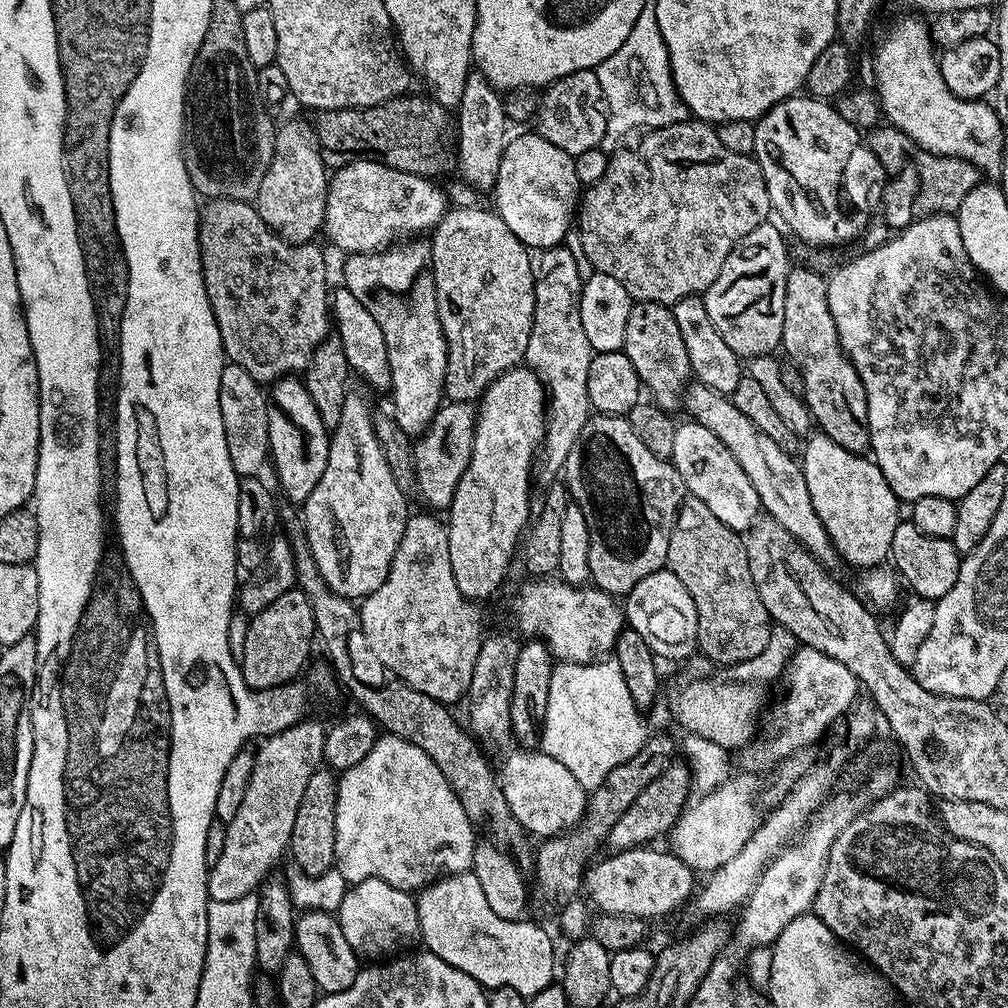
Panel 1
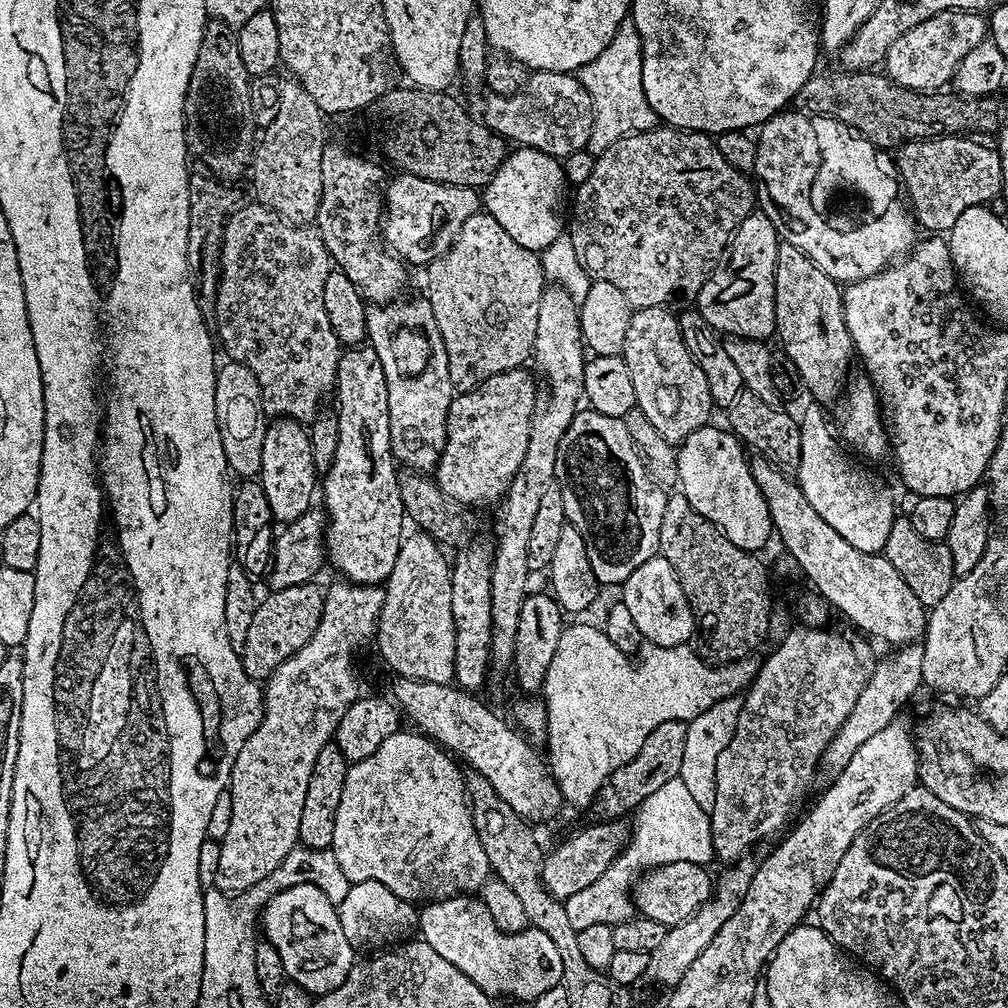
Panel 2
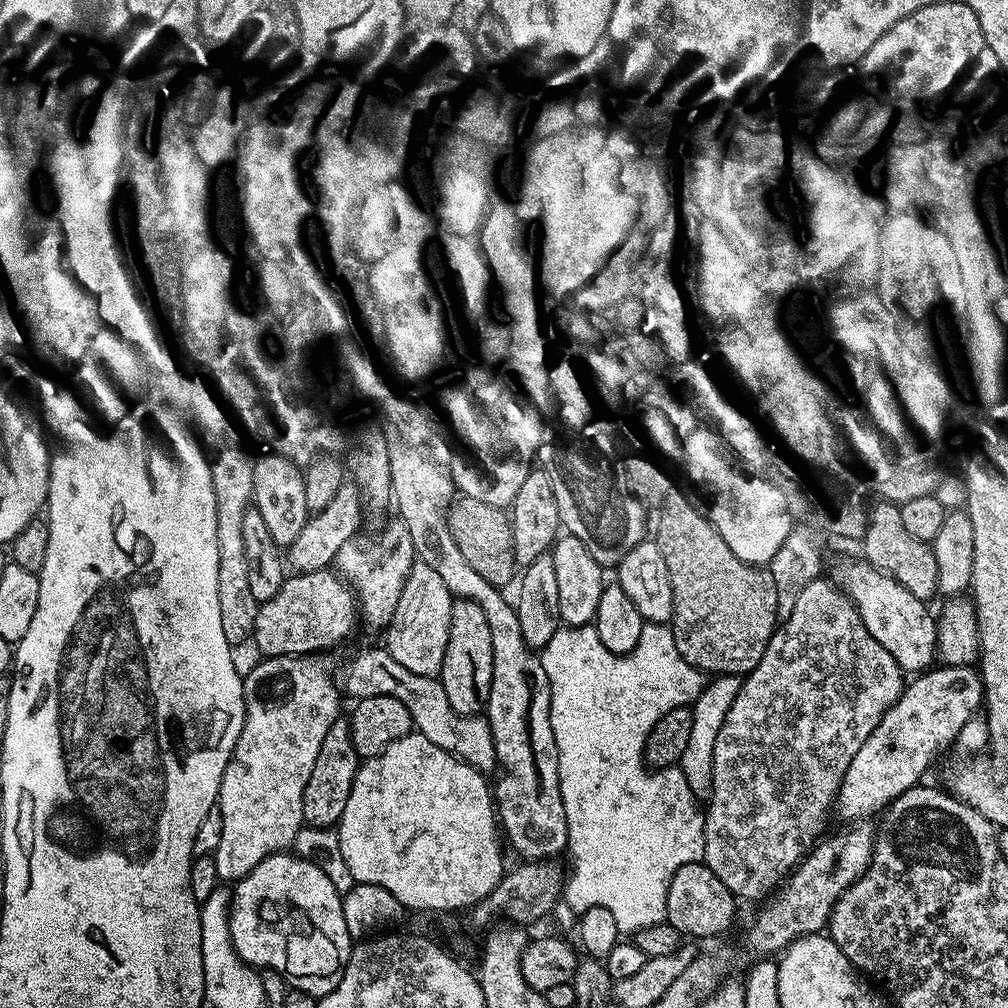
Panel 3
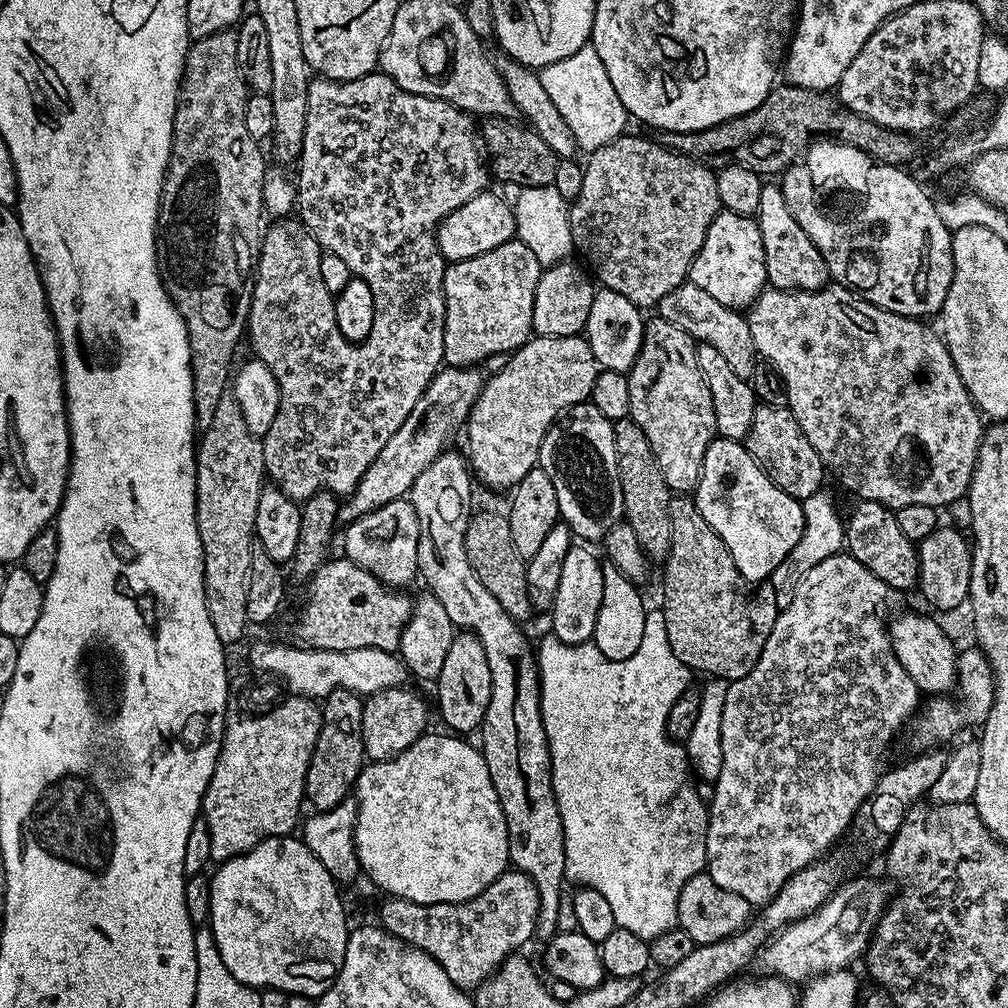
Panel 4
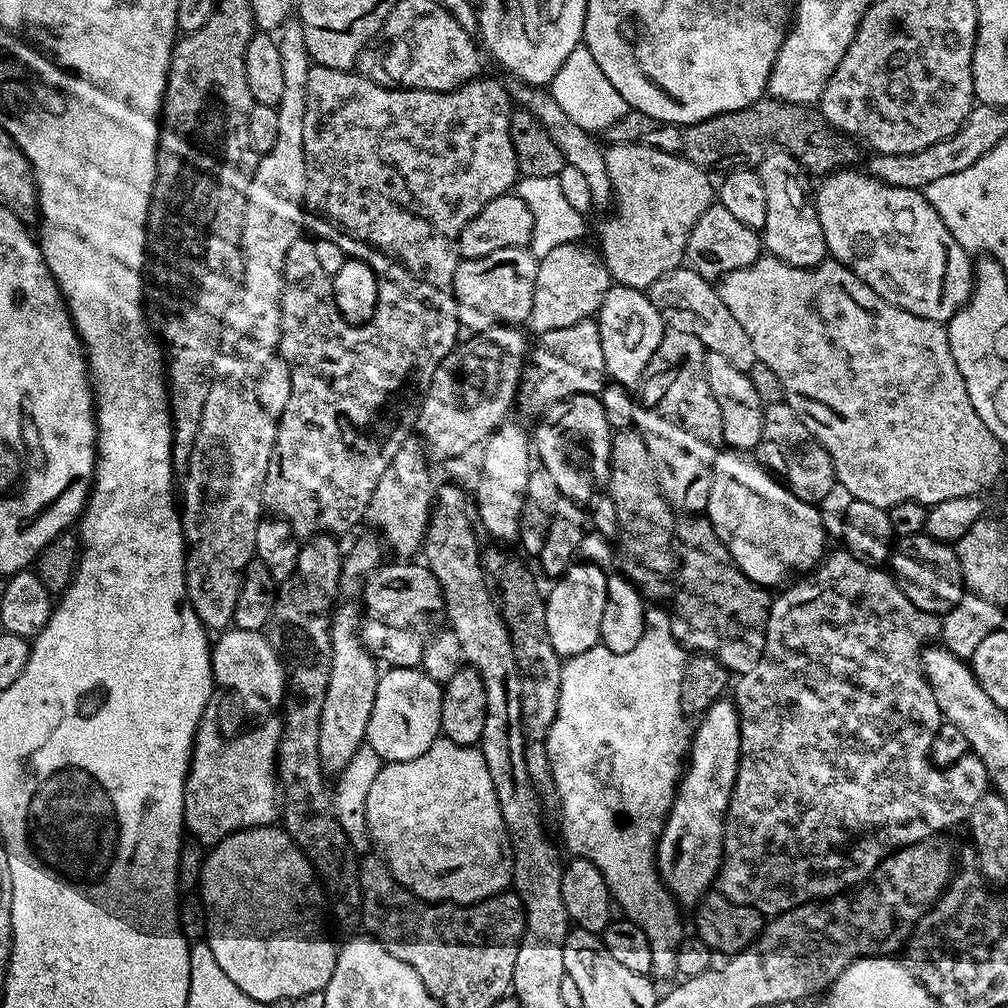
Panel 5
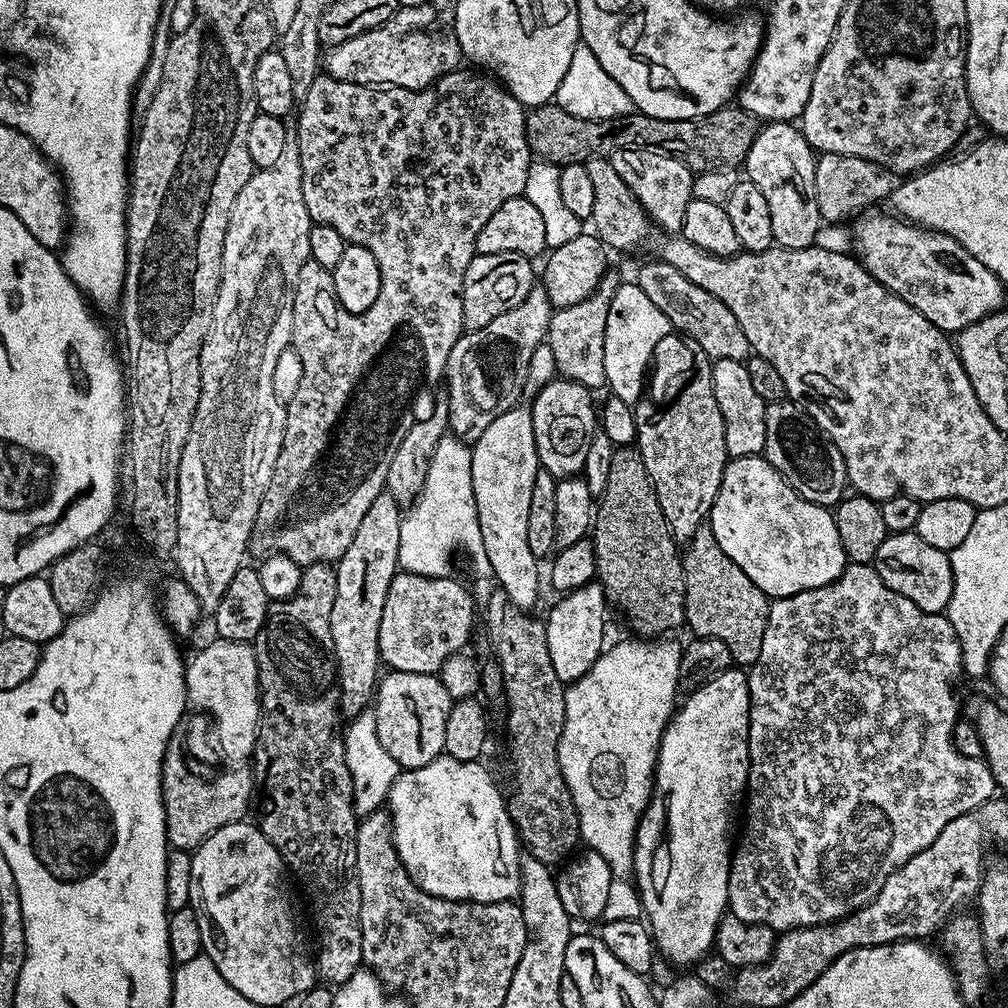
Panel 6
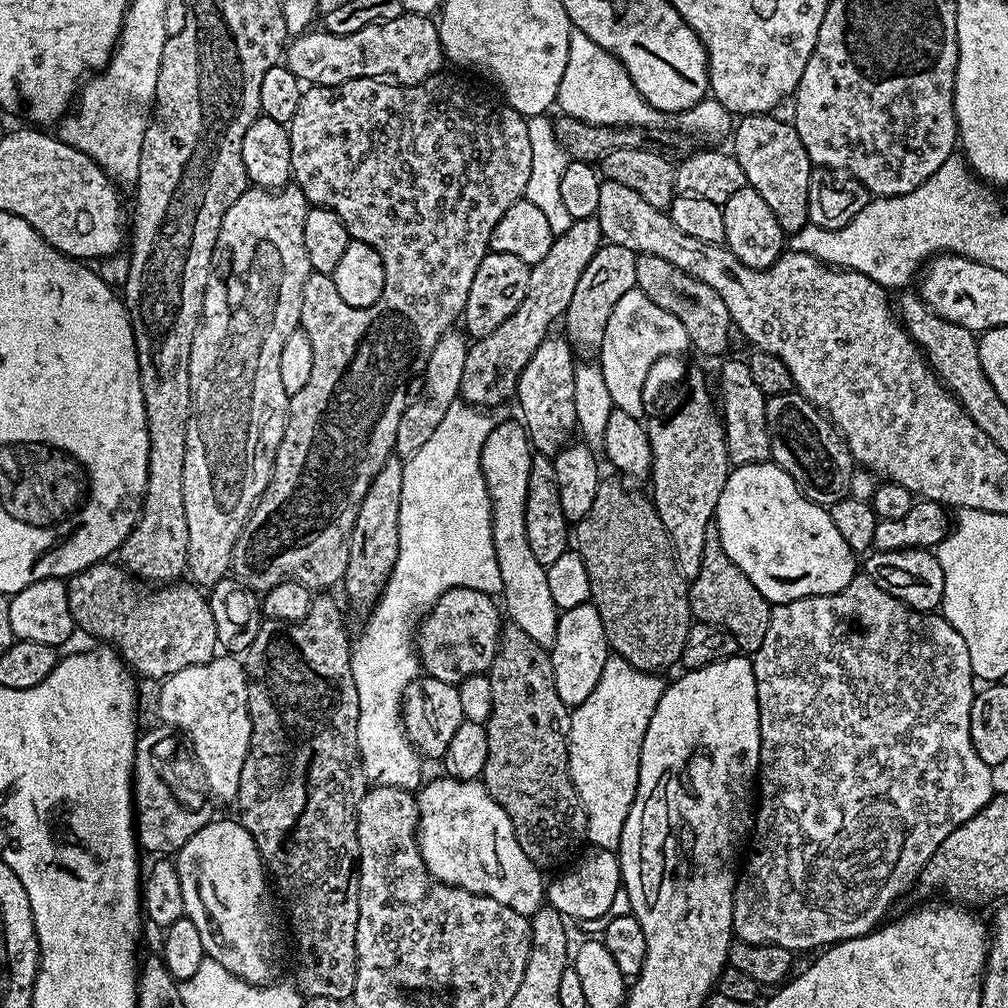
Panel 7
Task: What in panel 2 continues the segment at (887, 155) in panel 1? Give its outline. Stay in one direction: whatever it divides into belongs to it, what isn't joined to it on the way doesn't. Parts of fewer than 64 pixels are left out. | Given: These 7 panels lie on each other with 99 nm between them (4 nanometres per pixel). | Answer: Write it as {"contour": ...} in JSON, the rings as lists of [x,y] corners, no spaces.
{"contour":[[[944,134],[926,140],[909,140],[897,147],[894,163],[899,181],[910,198],[909,205],[917,225],[930,234],[946,234],[963,210],[972,205],[987,205],[999,197],[1001,159],[995,147],[976,142],[962,134]]]}

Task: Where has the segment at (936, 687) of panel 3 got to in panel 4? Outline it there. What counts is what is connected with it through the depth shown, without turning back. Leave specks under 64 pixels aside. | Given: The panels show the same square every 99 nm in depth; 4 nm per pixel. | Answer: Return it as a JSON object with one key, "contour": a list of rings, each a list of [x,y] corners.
{"contour":[[[969,646],[965,652],[963,649],[957,655],[956,684],[958,685],[958,691],[955,695],[936,694],[931,698],[925,699],[919,705],[918,711],[914,716],[916,733],[912,736],[913,742],[918,746],[916,747],[917,749],[935,749],[937,746],[947,745],[947,740],[951,736],[958,735],[960,728],[966,727],[967,724],[979,726],[984,723],[986,714],[990,714],[990,702],[994,702],[994,678],[984,653],[979,648]]]}

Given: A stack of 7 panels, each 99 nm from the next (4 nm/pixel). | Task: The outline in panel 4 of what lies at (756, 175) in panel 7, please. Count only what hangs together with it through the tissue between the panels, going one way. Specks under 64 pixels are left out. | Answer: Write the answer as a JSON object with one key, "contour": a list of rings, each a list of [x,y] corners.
{"contour":[[[765,183],[762,198],[758,198],[760,211],[754,219],[760,227],[762,246],[766,254],[766,274],[768,284],[773,288],[786,288],[789,290],[811,290],[823,288],[829,283],[830,273],[818,246],[802,230],[790,210],[784,197],[783,187],[779,183]]]}

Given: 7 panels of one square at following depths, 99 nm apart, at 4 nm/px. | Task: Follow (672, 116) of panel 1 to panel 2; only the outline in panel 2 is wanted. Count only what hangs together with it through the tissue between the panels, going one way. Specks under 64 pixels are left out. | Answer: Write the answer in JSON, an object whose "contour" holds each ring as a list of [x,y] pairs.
{"contour":[[[630,22],[620,25],[610,46],[586,66],[582,66],[578,78],[592,99],[592,133],[588,139],[587,151],[599,154],[618,142],[623,136],[633,132],[649,132],[657,127],[656,111],[646,100],[642,86],[642,58],[644,51],[640,45],[638,30]]]}

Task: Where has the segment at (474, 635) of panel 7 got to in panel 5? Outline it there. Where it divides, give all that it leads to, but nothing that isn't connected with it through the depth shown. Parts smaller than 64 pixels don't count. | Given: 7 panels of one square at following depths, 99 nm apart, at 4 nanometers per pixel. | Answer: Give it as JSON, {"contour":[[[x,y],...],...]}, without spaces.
{"contour":[[[396,562],[400,564],[388,564],[385,563],[383,566],[376,569],[375,572],[372,573],[371,576],[368,577],[367,580],[364,581],[362,585],[362,597],[364,596],[364,600],[362,599],[363,607],[366,609],[366,615],[363,617],[361,626],[360,626],[360,637],[362,638],[362,642],[366,647],[368,647],[368,651],[372,653],[373,656],[376,657],[377,661],[383,662],[385,660],[385,665],[394,667],[394,668],[415,668],[419,665],[420,662],[420,654],[424,650],[424,646],[426,641],[437,631],[438,625],[436,623],[441,623],[442,617],[445,615],[444,611],[444,595],[442,594],[442,590],[438,586],[438,578],[434,578],[434,574],[428,568],[427,564],[423,562],[417,562],[417,564],[412,564],[416,562]]]}

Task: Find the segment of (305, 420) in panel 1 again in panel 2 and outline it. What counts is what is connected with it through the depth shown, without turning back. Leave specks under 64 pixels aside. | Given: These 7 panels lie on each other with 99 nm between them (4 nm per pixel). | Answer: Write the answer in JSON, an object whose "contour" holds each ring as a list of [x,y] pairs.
{"contour":[[[276,418],[265,427],[258,479],[262,490],[266,490],[266,502],[270,502],[273,521],[289,524],[313,507],[312,495],[318,492],[318,473],[314,466],[311,435],[301,421]]]}

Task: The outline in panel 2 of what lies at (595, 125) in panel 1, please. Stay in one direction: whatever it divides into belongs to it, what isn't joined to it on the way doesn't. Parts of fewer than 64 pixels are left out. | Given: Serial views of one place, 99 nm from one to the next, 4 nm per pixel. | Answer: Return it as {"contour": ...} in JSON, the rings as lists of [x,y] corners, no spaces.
{"contour":[[[533,71],[520,89],[511,95],[494,95],[489,93],[484,104],[484,114],[481,121],[492,132],[505,140],[525,148],[536,148],[556,159],[563,160],[572,153],[587,149],[588,139],[592,133],[592,99],[582,86],[579,78],[562,72]]]}

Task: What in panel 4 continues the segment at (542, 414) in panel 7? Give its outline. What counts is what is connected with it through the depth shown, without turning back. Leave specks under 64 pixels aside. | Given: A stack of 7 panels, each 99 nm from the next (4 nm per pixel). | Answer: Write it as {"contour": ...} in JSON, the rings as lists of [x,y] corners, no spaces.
{"contour":[[[591,402],[583,404],[575,404],[567,409],[555,422],[550,426],[550,430],[544,435],[544,441],[540,447],[540,458],[538,467],[546,474],[550,474],[550,482],[554,482],[554,494],[558,494],[558,510],[560,511],[560,520],[567,524],[572,530],[573,537],[582,539],[584,542],[592,542],[588,540],[603,541],[607,537],[608,531],[624,520],[624,499],[622,498],[622,482],[618,474],[618,458],[616,457],[616,447],[614,446],[614,424],[613,421],[607,420]]]}

